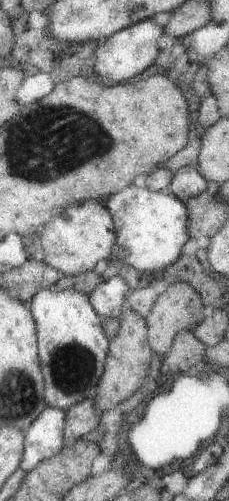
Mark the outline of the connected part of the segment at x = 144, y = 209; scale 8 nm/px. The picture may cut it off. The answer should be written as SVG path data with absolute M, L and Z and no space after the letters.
M183 166L172 175L163 190L152 192L146 187L129 184L110 195L103 203L111 216L115 237L107 260L122 261L140 272L161 271L166 265L175 261L180 256L179 249L189 239L186 234L186 223L189 217L186 214L184 202L205 190L205 182L196 166Z

